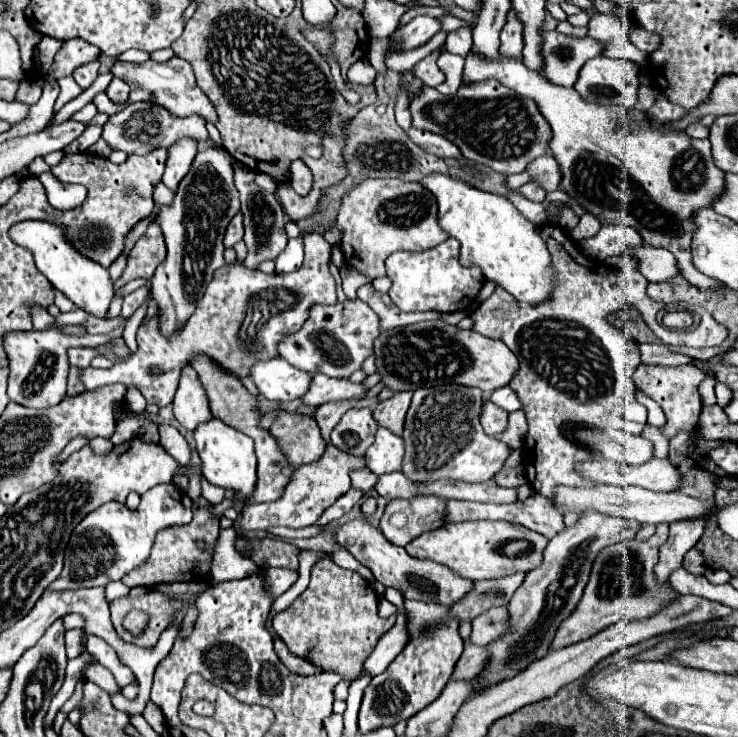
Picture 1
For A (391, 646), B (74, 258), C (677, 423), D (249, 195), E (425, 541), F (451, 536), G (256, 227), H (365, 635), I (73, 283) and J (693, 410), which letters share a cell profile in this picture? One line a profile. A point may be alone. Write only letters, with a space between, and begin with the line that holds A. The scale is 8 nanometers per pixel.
A
B I
C J
D G
E F
H

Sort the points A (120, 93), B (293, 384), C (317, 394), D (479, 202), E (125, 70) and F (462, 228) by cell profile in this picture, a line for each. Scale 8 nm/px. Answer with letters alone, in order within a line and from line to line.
A
B
C
D F
E

